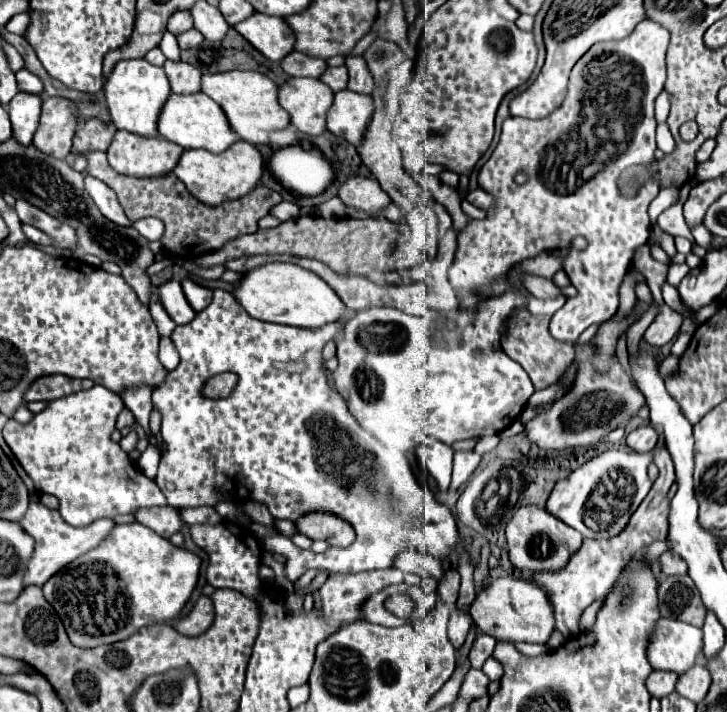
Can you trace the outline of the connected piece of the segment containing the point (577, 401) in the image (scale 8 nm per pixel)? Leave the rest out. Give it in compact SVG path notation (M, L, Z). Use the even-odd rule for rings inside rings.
M591 342L585 346L575 344L577 358L581 358L579 370L575 374L575 384L567 396L557 400L553 406L547 406L537 418L525 424L525 434L531 442L535 442L539 448L547 450L565 450L571 446L593 446L599 442L599 438L631 420L633 414L643 406L645 398L637 388L633 388L631 380L619 366L619 360L613 358L611 372L605 376L595 374L591 368L591 358L595 356L595 350L591 348Z

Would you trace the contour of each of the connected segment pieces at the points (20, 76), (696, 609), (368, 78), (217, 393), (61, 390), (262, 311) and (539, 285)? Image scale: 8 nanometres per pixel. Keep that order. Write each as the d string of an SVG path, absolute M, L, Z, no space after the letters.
M25 68L21 72L17 72L15 78L17 78L17 86L19 86L21 92L43 96L43 82L37 76L33 76L31 72L27 72Z
M667 576L659 582L659 610L663 618L677 618L697 628L705 620L705 606L689 576Z
M347 56L345 66L349 70L349 90L359 92L359 94L371 94L375 84L373 76L369 74L369 68L361 56Z
M225 372L213 378L209 378L203 386L203 394L207 398L225 398L237 384L237 375L232 372Z
M41 376L29 386L29 390L25 390L25 402L57 400L79 390L89 390L91 386L91 380L71 380L67 376Z
M273 262L259 266L257 270L245 272L237 282L233 296L243 306L243 310L249 312L249 316L263 322L275 322L299 328L319 328L327 322L347 318L347 310L339 300L339 296L317 274L297 264Z
M527 276L521 282L535 298L541 298L541 300L549 300L549 298L555 298L561 294L561 290L553 284L553 280L547 280L541 276Z

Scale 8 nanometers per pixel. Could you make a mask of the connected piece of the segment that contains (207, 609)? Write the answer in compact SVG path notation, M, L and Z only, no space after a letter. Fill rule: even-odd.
M201 596L191 612L177 620L173 627L186 636L199 636L213 624L213 603L209 596Z

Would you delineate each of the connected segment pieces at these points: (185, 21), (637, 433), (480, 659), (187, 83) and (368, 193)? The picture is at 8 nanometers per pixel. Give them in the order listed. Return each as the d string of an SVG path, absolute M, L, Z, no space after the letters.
M179 10L179 12L175 12L175 14L169 18L169 22L167 22L167 30L173 32L175 36L181 34L181 32L185 32L185 30L191 30L191 28L193 28L193 18L191 18L189 10Z
M641 426L625 436L625 442L635 452L649 452L657 444L657 432L653 426Z
M481 634L479 640L473 642L473 648L469 652L469 660L471 660L471 668L481 668L485 664L485 660L493 654L497 640L489 638L487 634Z
M165 62L165 74L171 90L177 94L195 94L201 90L201 72L185 62Z
M363 176L347 178L339 188L339 198L347 206L365 210L369 214L375 214L375 212L383 210L391 202L389 196L381 190L377 180L363 178Z

